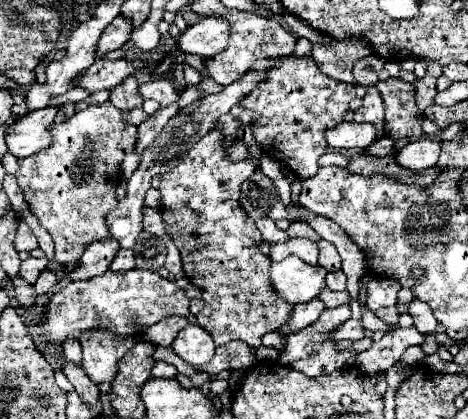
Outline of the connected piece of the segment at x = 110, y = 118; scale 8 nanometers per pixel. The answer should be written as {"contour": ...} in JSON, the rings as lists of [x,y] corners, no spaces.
{"contour":[[[111,102],[85,108],[81,112],[75,112],[67,122],[53,124],[51,136],[53,144],[47,150],[41,150],[33,156],[19,160],[17,170],[17,182],[25,194],[25,200],[31,208],[31,212],[39,218],[41,226],[51,234],[55,242],[55,260],[61,264],[77,262],[83,254],[83,250],[95,242],[95,240],[107,240],[111,238],[105,218],[111,208],[117,204],[115,190],[119,186],[119,164],[123,162],[125,154],[133,152],[135,148],[135,134],[137,128],[131,128],[129,124],[123,124],[121,110],[117,110]]]}

